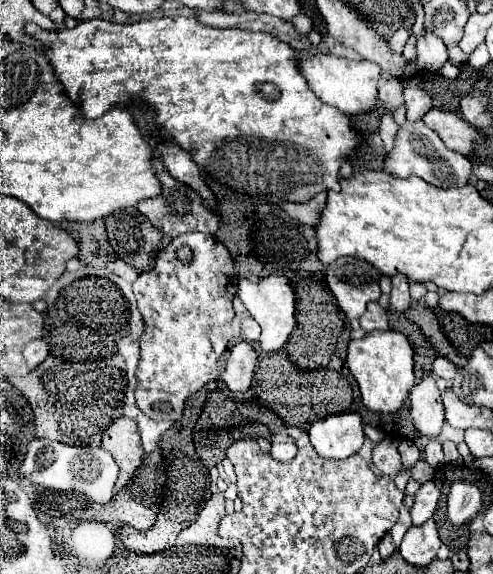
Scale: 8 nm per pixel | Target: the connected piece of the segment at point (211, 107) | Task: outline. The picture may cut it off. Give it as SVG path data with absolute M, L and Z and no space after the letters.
M173 16L173 18L159 18L159 20L141 20L135 24L113 24L105 20L87 20L79 22L73 30L57 30L57 32L47 32L35 24L27 24L27 32L35 34L49 50L45 50L51 66L55 68L55 74L59 82L65 86L65 92L71 100L75 100L77 106L81 106L83 112L91 114L91 118L103 116L103 112L109 110L109 106L125 106L127 96L129 98L143 98L155 112L157 112L157 124L159 132L165 140L177 142L183 146L193 160L207 168L211 176L219 176L219 182L225 186L231 186L239 192L245 192L249 196L257 198L267 198L267 202L281 204L281 202L309 202L315 194L325 192L325 190L339 190L339 168L345 158L353 156L361 144L357 130L353 128L353 122L347 114L335 110L333 106L321 102L313 90L309 88L305 76L301 74L299 60L295 50L287 44L275 38L269 32L251 32L251 30L239 30L239 28L211 28L201 24L197 18L185 18L185 16Z

